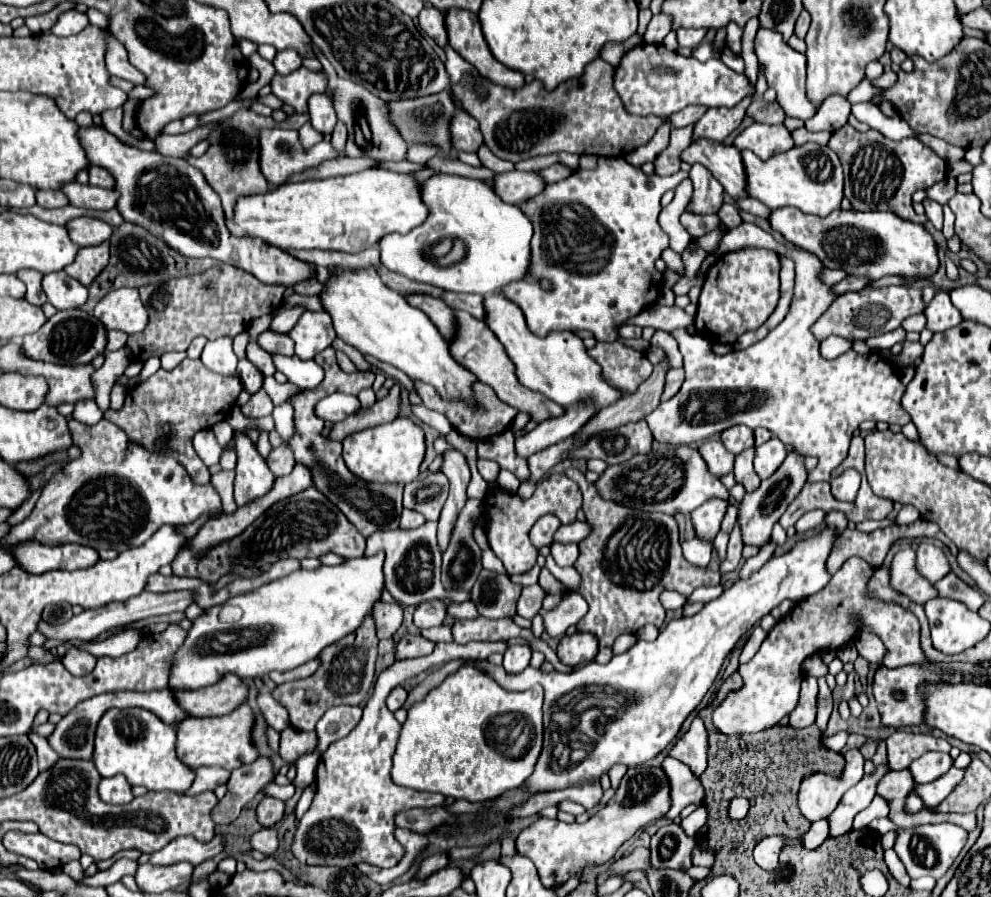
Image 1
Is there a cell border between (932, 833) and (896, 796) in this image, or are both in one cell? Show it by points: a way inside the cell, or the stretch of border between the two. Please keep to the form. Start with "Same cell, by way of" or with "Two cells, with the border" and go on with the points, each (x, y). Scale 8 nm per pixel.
Two cells, with the border (888, 817), (900, 829), (909, 829), (927, 824), (953, 823), (964, 828), (968, 833)

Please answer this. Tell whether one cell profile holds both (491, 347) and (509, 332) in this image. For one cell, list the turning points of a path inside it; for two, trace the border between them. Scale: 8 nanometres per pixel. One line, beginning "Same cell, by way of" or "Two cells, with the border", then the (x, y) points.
Two cells, with the border (485, 321), (487, 326), (493, 331), (493, 334), (499, 339), (499, 342), (503, 344), (509, 358), (513, 361), (519, 382), (528, 388)

